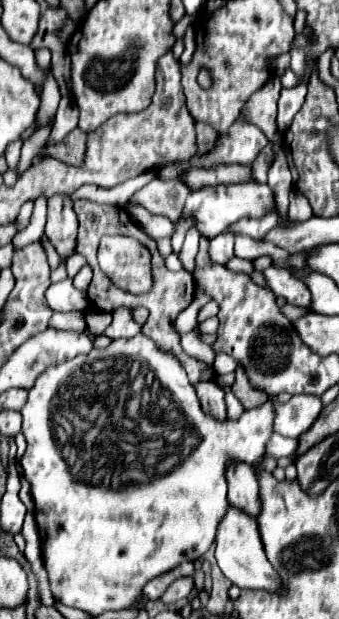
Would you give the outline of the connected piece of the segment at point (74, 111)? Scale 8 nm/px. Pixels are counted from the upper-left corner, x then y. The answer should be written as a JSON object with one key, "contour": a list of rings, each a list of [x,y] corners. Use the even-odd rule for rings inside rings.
{"contour":[[[62,97],[55,115],[55,125],[51,137],[55,141],[61,141],[69,131],[73,131],[79,123],[79,109],[70,97]]]}

